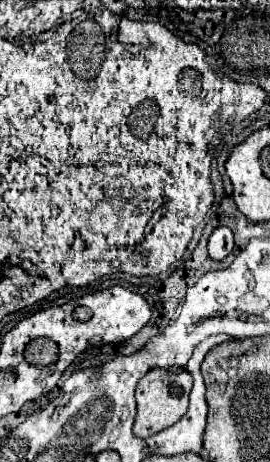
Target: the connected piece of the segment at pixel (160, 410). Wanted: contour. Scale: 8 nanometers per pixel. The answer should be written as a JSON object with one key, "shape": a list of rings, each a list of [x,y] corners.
{"shape":[[[151,369],[139,383],[137,383],[137,391],[135,391],[135,399],[137,399],[137,415],[135,415],[135,425],[133,425],[133,433],[141,439],[151,437],[167,427],[171,427],[173,423],[177,423],[189,407],[189,395],[191,395],[191,387],[193,387],[193,377],[187,369]]]}

